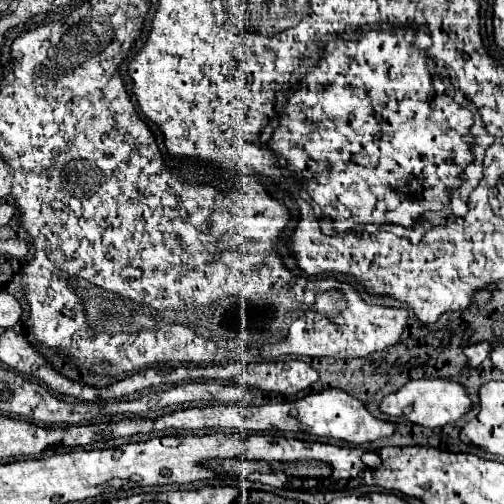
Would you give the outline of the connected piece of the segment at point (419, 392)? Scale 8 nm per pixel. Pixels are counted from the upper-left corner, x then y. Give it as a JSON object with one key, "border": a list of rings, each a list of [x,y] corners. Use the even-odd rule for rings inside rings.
{"border":[[[421,378],[421,380],[409,380],[401,390],[395,394],[389,394],[381,402],[381,412],[387,416],[405,416],[413,424],[421,424],[427,428],[437,428],[445,426],[451,422],[461,420],[467,412],[471,410],[471,398],[469,390],[457,382],[457,380],[447,380],[447,378]]]}

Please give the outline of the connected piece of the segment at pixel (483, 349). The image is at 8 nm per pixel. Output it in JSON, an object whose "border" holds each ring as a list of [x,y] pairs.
{"border":[[[479,342],[473,346],[465,348],[465,356],[469,358],[469,368],[477,368],[491,352],[491,344],[489,342]]]}

